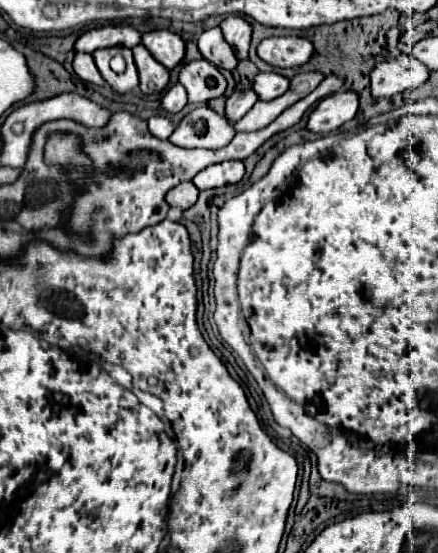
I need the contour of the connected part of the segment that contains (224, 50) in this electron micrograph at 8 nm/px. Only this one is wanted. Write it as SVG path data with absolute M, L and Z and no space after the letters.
M213 27L213 29L207 29L201 33L199 51L201 51L203 59L211 61L219 69L233 71L237 65L237 57L233 53L233 49L227 45L227 41L223 39L219 27Z

